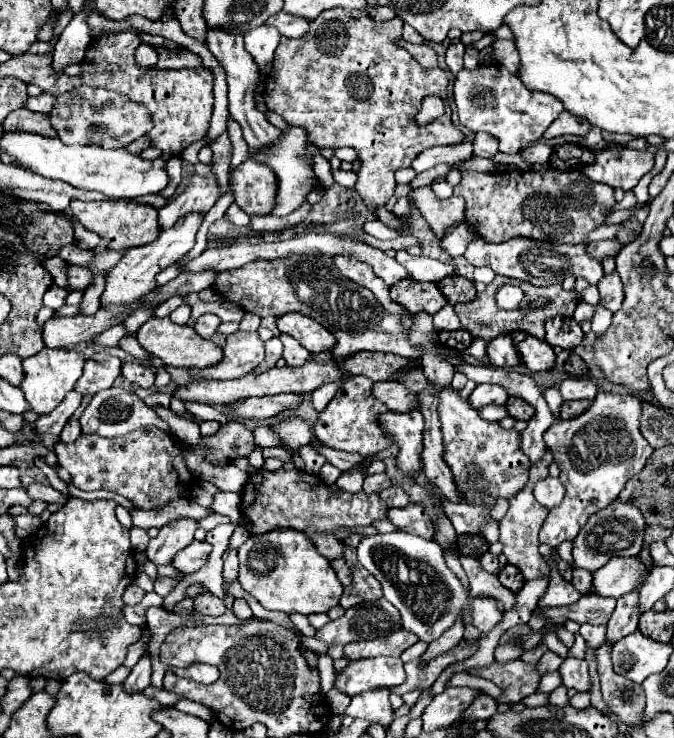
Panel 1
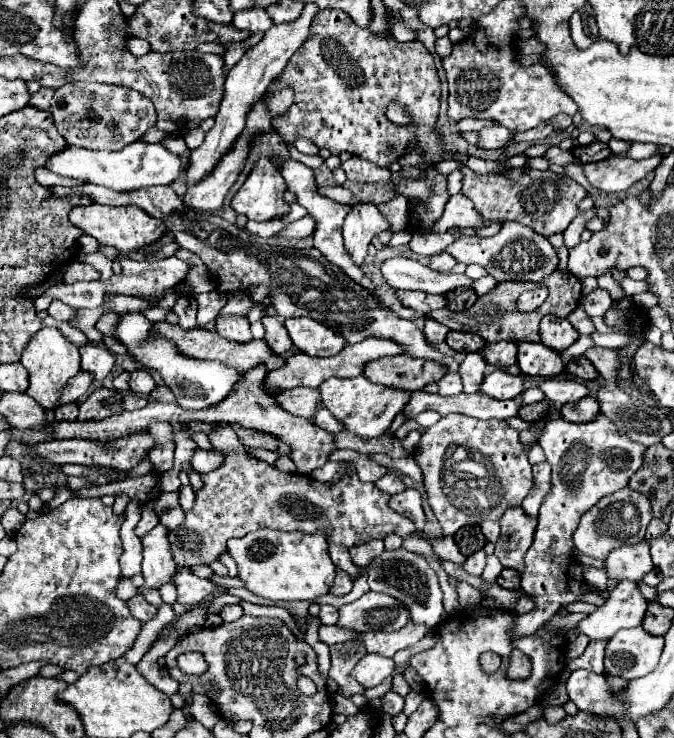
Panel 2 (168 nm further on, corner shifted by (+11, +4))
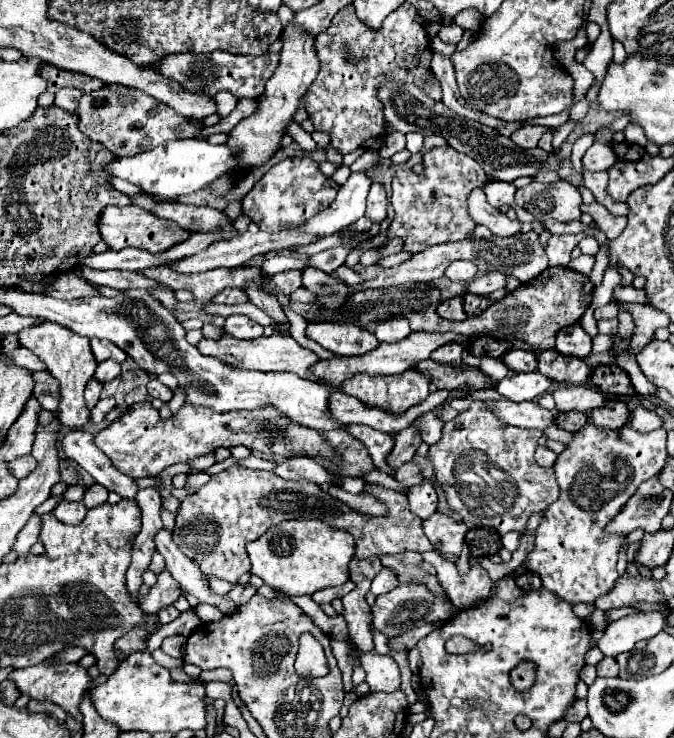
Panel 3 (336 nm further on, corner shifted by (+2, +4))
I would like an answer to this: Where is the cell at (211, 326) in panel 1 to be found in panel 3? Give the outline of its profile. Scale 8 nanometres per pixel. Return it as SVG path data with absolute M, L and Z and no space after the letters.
M223 288L213 296L215 304L241 304L247 302L247 296L241 288Z

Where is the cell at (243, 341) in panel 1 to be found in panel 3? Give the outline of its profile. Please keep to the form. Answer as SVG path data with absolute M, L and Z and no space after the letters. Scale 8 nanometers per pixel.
M235 314L235 316L227 316L225 320L225 332L235 336L235 338L257 338L263 334L263 326L255 324L251 318Z

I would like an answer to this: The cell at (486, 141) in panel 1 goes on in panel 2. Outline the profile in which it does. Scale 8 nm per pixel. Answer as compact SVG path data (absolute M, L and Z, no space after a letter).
M504 126L482 128L478 132L478 148L484 148L484 150L502 148L510 140L510 136L512 136L512 132L508 132L508 128L504 128Z

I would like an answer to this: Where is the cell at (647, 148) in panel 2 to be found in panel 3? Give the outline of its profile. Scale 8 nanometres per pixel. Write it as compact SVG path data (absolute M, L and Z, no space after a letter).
M629 122L623 132L625 132L625 138L627 138L629 142L635 142L635 144L639 144L639 146L647 146L647 138L643 136L643 128L639 128L637 122L635 122L635 124Z

